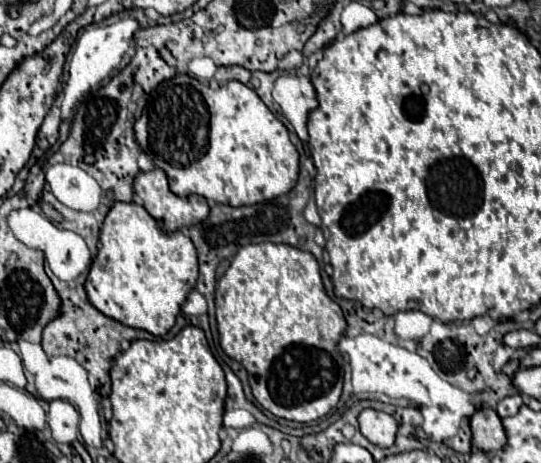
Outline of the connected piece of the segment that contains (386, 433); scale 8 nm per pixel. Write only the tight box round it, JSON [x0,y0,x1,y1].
[359,409,399,447]

